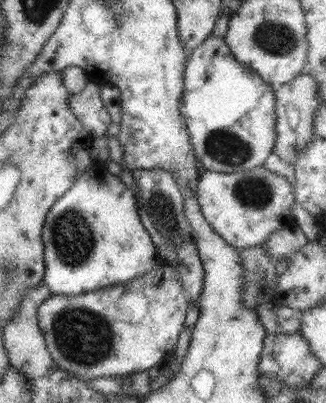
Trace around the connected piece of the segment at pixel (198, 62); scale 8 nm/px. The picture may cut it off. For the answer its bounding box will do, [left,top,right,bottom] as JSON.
[179,35,277,174]

